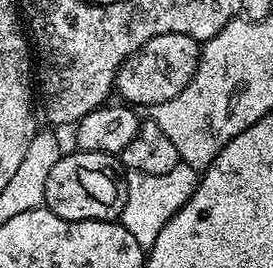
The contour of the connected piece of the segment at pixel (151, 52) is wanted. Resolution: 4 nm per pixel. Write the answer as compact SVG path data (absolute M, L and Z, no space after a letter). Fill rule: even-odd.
M168 33L160 37L152 37L137 53L128 57L128 61L124 61L124 65L119 69L117 94L122 94L121 98L127 104L137 105L142 109L168 101L176 97L176 93L183 91L192 81L198 68L199 54L199 40L187 35Z

